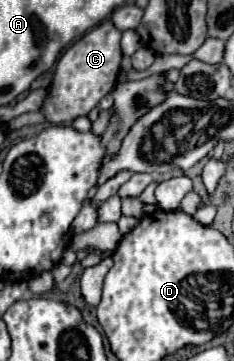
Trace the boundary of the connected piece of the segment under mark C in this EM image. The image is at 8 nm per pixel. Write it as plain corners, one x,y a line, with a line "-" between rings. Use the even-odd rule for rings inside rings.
103,21
95,29
87,31
77,43
73,43
57,61
53,81
47,89
41,113
45,121
63,125
71,123
75,117
87,115
109,91
113,91
121,67
121,33
111,21

